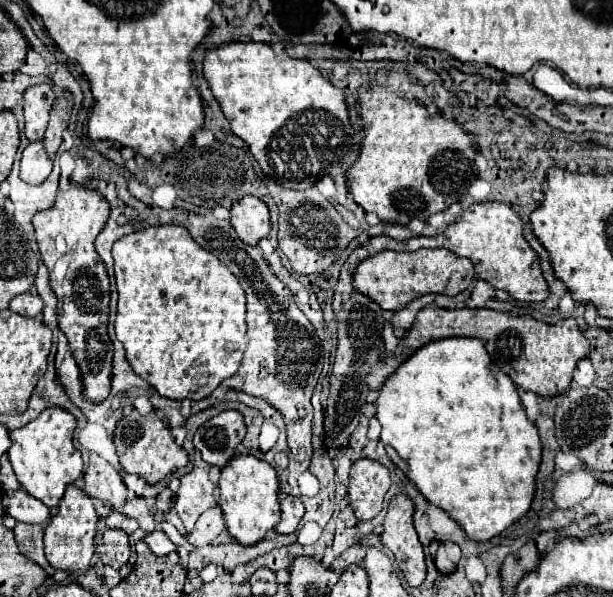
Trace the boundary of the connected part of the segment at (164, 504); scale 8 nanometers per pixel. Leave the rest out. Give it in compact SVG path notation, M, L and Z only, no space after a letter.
M165 488L159 496L157 496L157 510L159 512L169 512L173 510L173 492L169 488Z

